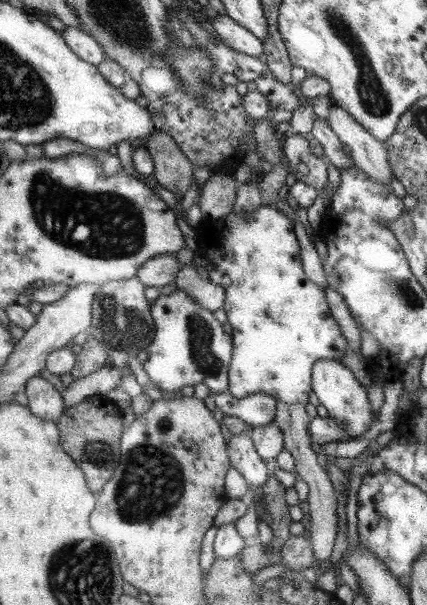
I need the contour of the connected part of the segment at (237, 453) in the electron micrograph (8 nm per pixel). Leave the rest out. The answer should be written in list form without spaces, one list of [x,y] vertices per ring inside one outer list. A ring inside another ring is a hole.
[[[228,435],[227,457],[231,461],[231,467],[243,477],[250,487],[257,488],[265,484],[267,473],[269,473],[268,464],[261,462],[248,435]]]

